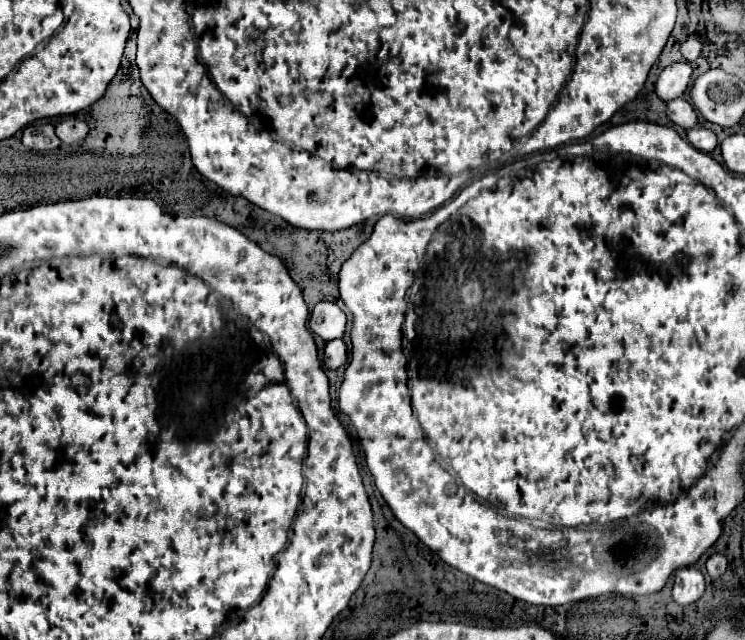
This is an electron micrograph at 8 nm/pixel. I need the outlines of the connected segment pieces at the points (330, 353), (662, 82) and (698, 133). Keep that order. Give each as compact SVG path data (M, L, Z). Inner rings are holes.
M333 339L327 343L325 347L325 365L329 369L339 369L341 365L345 365L347 361L347 347L343 343L343 339Z
M687 61L671 63L657 79L655 93L667 103L671 99L683 97L691 83L691 65Z
M701 125L689 129L689 131L687 131L687 137L689 137L689 143L691 143L693 147L697 147L697 149L701 149L701 151L707 151L707 153L711 153L711 151L715 149L715 145L717 145L715 133L709 131L709 129L705 129L705 127L701 127Z

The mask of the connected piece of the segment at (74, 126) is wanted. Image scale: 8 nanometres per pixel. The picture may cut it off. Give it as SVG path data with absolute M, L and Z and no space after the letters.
M67 117L63 119L61 123L55 125L55 133L57 137L63 141L63 143L79 143L87 137L89 133L89 127L83 119L77 119L77 117Z

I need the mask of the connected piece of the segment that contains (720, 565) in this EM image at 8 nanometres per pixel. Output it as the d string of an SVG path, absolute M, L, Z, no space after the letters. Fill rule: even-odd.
M713 553L709 559L707 559L707 573L711 577L719 577L723 575L727 569L727 557L723 553Z

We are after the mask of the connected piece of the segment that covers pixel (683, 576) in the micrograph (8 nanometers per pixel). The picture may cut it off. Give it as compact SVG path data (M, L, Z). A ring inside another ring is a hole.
M685 567L675 573L673 579L673 599L679 605L695 603L705 591L705 577L695 567Z

